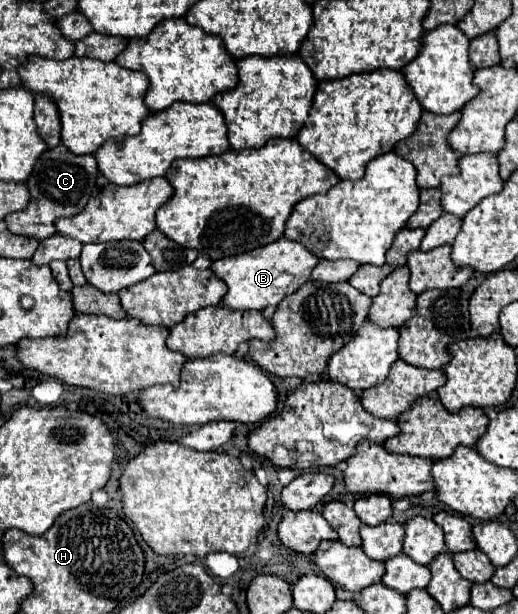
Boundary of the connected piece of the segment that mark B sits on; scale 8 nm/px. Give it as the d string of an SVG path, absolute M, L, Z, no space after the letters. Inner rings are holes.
M282 237L270 245L248 251L244 255L214 261L212 269L228 285L228 297L222 299L222 303L228 309L262 311L270 305L276 307L286 295L292 295L294 291L298 291L310 279L310 273L318 261L320 259L314 253L306 251L306 247L302 247L302 243Z

